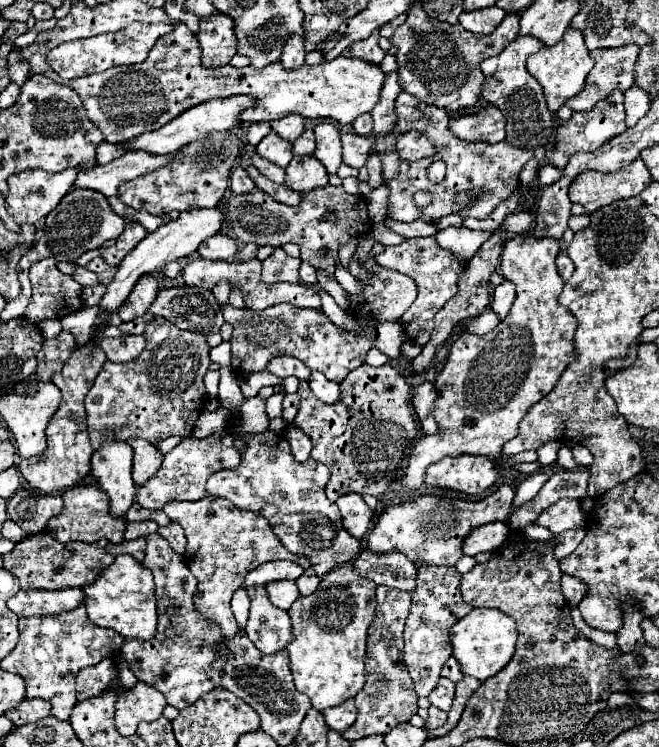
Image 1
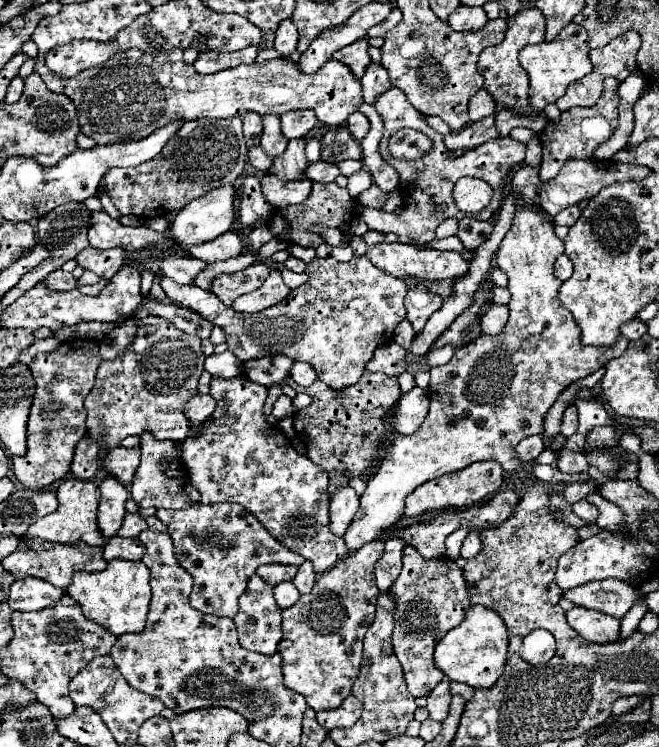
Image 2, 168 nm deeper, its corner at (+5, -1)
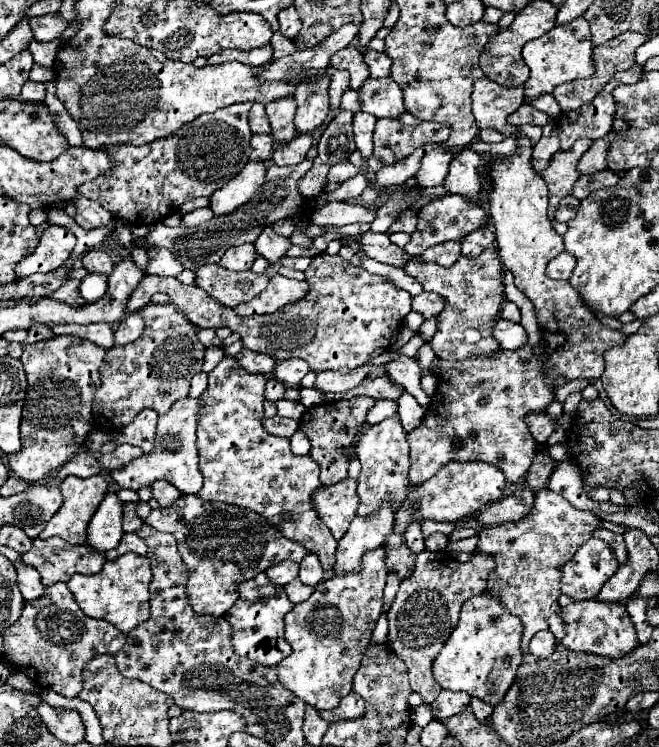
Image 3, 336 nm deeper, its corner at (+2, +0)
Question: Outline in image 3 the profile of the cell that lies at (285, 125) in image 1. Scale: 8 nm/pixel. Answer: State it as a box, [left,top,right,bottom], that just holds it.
[294,76,330,134]

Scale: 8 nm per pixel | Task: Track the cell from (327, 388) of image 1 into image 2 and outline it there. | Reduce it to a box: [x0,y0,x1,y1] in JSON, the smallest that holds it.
[291,363,317,387]

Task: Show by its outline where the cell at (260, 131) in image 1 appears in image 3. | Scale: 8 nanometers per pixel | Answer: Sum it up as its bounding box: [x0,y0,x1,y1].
[248,104,270,134]

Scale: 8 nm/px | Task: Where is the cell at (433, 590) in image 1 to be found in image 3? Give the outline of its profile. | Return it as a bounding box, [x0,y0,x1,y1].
[388,550,492,704]

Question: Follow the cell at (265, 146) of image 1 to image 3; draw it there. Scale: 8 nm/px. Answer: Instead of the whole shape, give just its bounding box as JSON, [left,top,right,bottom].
[266,96,296,142]

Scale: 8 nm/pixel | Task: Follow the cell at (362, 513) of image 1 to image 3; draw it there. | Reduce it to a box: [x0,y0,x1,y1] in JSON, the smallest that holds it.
[312,478,358,540]

